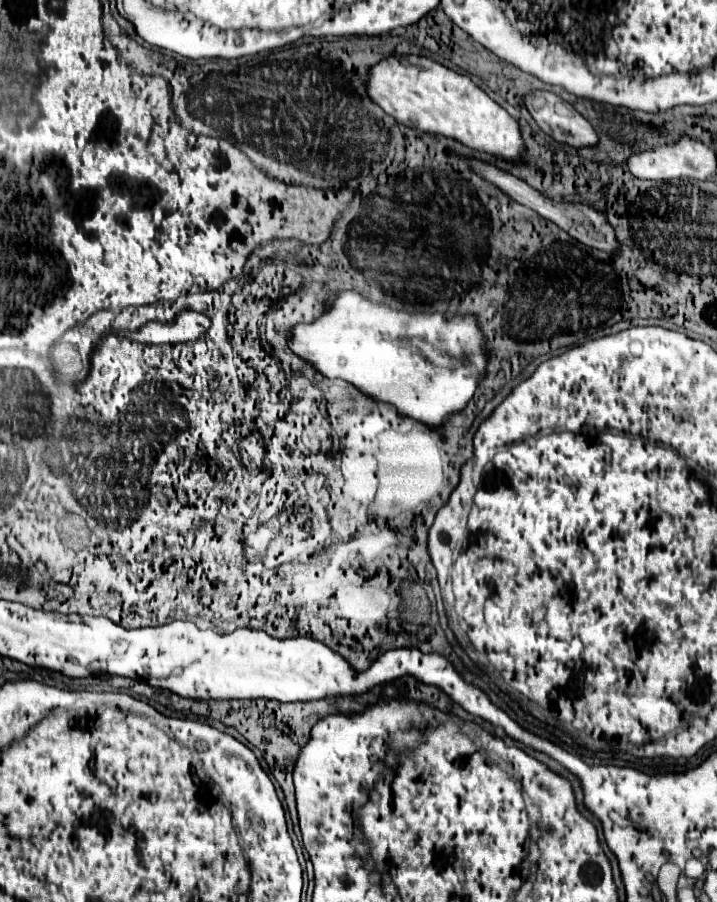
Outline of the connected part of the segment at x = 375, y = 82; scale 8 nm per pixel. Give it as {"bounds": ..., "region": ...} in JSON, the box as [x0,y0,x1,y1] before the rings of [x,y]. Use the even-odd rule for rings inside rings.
{"bounds":[366,54,524,160],"region":[[[408,54],[404,58],[402,56],[382,58],[378,64],[368,68],[366,94],[386,114],[394,116],[394,120],[404,124],[404,126],[418,128],[418,130],[424,130],[424,132],[444,134],[444,136],[460,140],[468,148],[498,154],[498,156],[502,156],[506,160],[516,160],[524,152],[524,142],[522,142],[520,128],[518,128],[516,120],[502,106],[498,106],[484,90],[480,90],[468,76],[462,76],[462,74],[442,66],[432,58],[414,56],[414,54]]]}

